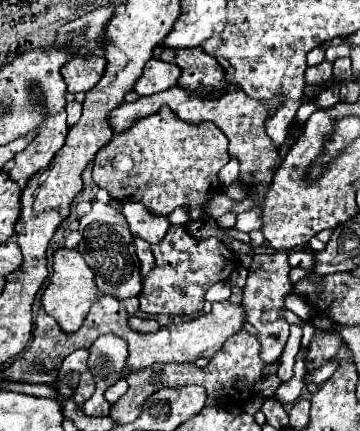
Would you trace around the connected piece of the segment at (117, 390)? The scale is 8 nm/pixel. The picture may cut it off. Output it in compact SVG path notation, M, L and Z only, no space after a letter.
M121 379L121 381L117 381L115 385L111 385L111 387L105 391L105 399L113 405L125 391L127 391L127 383Z

